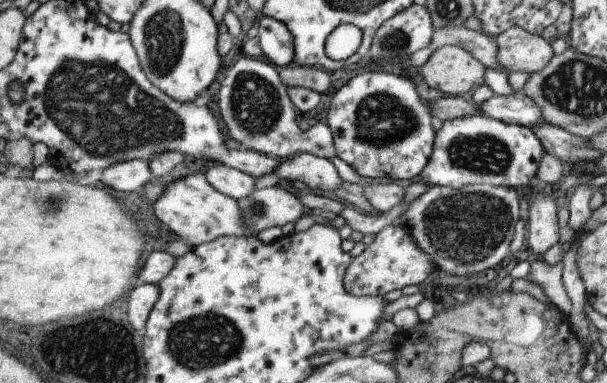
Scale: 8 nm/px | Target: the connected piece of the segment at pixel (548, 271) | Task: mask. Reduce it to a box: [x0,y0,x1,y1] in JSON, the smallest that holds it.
[525,243,570,315]

